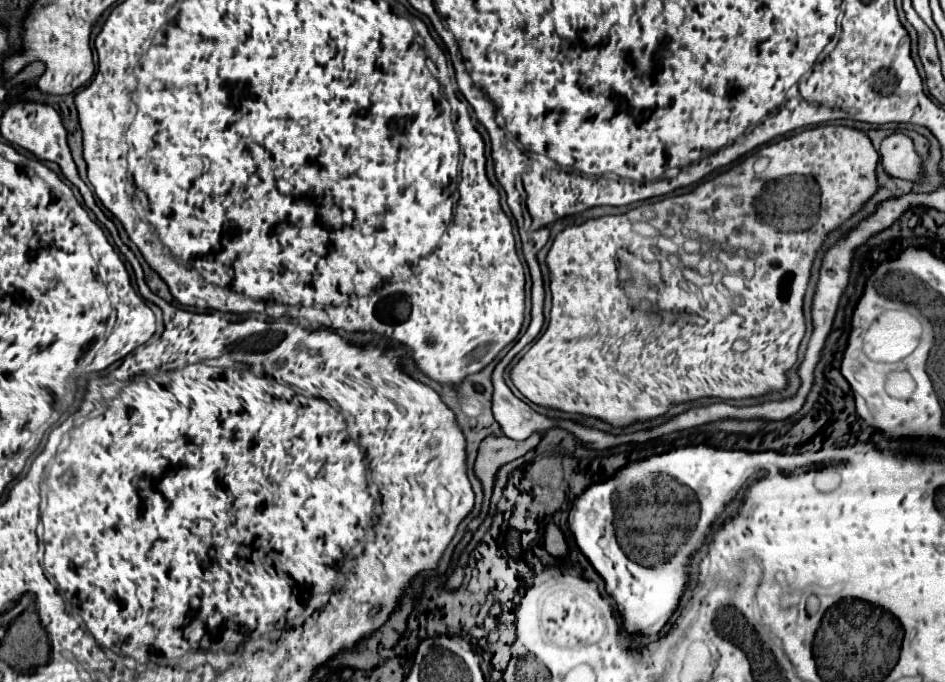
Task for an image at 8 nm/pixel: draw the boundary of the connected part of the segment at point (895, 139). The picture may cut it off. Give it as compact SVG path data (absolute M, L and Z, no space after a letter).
M895 132L887 136L881 142L881 162L887 174L907 180L917 180L921 176L921 158L913 150L913 142L901 134Z

